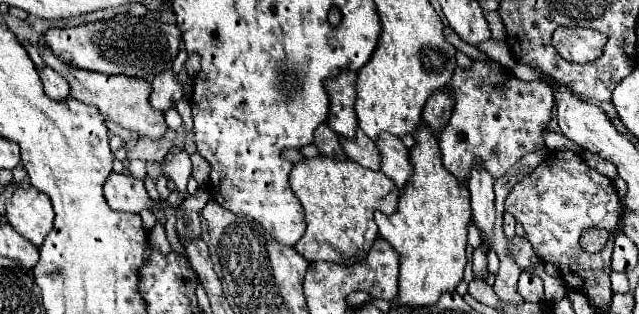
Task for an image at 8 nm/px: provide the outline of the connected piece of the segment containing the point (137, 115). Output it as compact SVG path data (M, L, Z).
M44 49L42 55L44 63L58 71L70 85L70 95L86 105L92 105L100 111L102 117L122 125L128 131L138 133L138 137L150 137L150 139L162 139L162 135L168 131L168 125L164 121L164 113L154 109L150 105L150 91L152 85L146 79L136 79L136 77L126 77L126 75L104 75L104 73L94 73L94 71L82 71L76 67L70 67L62 63L60 59L54 59L50 55L50 49Z

